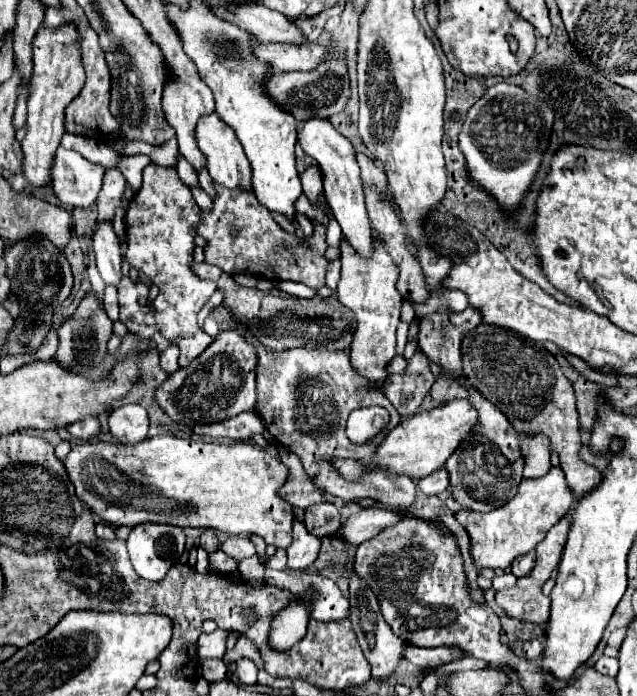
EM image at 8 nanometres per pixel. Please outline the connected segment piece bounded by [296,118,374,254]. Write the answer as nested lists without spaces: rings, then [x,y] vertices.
[[[308,118],[302,122],[302,128],[298,130],[298,144],[302,150],[312,156],[320,170],[322,170],[322,182],[324,182],[324,196],[334,212],[334,218],[338,220],[342,234],[348,238],[348,242],[360,252],[360,254],[370,254],[372,250],[372,228],[370,220],[366,214],[366,204],[364,204],[364,192],[362,192],[362,182],[360,182],[360,168],[356,162],[356,152],[352,144],[334,130],[334,126],[324,120],[324,118]]]

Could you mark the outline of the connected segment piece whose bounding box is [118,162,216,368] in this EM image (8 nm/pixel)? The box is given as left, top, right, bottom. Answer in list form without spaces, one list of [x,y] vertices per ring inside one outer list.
[[[150,162],[144,168],[140,190],[130,200],[126,210],[126,260],[132,268],[138,268],[144,278],[156,284],[160,292],[148,306],[138,302],[140,294],[128,300],[120,298],[120,322],[128,328],[128,332],[134,332],[136,336],[152,336],[152,332],[160,330],[164,338],[180,348],[182,368],[186,368],[186,364],[202,354],[212,342],[212,338],[198,328],[196,316],[200,308],[208,302],[208,298],[216,292],[216,284],[196,278],[196,274],[192,274],[188,268],[192,262],[192,240],[196,236],[198,218],[200,208],[194,202],[190,188],[180,180],[176,168]]]

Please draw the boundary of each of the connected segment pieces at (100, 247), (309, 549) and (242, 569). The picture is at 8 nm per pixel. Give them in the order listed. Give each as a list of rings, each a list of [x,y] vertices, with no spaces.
[[[110,222],[98,224],[92,236],[92,246],[94,246],[94,256],[96,256],[96,266],[100,276],[104,278],[106,284],[118,286],[122,272],[120,272],[120,244],[118,236],[112,228]]]
[[[294,520],[292,534],[294,534],[294,540],[286,548],[288,568],[290,570],[304,570],[316,560],[316,554],[320,550],[320,538],[314,538],[312,534],[308,534],[300,520]]]
[[[256,554],[250,556],[250,558],[246,558],[246,560],[242,560],[240,566],[238,566],[238,572],[240,572],[242,580],[248,586],[252,586],[252,588],[260,588],[264,584],[264,580],[262,580],[264,566],[262,566],[262,562],[260,562],[260,558]]]

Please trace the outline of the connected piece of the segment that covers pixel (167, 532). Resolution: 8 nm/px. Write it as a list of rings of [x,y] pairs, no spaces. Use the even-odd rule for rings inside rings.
[[[138,524],[128,536],[128,554],[144,580],[162,580],[184,552],[184,530],[168,524]]]

